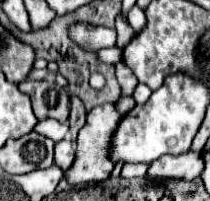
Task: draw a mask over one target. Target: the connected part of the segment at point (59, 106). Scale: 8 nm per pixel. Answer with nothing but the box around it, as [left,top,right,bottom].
[19,81,69,121]

